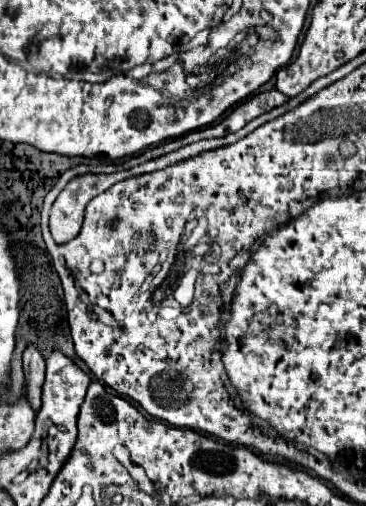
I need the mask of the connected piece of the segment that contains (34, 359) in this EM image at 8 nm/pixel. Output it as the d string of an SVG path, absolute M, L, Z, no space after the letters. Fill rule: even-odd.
M29 344L23 354L23 368L25 368L25 382L27 382L27 398L35 412L41 406L41 386L45 380L45 358L39 352L37 344Z

